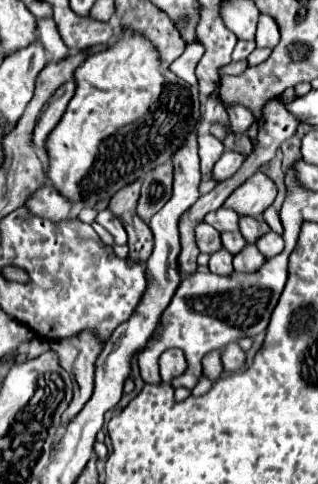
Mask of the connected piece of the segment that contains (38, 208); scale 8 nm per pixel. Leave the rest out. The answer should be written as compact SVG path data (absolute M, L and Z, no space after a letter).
M50 183L40 187L40 191L36 191L36 195L32 195L32 199L28 199L26 207L34 215L40 215L54 223L72 217L72 203L64 195L60 195L58 189L52 187Z

